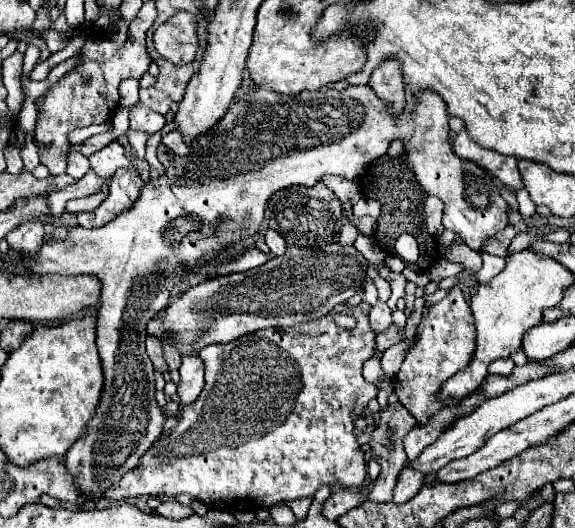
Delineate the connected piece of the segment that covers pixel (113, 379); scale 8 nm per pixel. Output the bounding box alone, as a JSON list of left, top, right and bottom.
[26,86,508,506]

